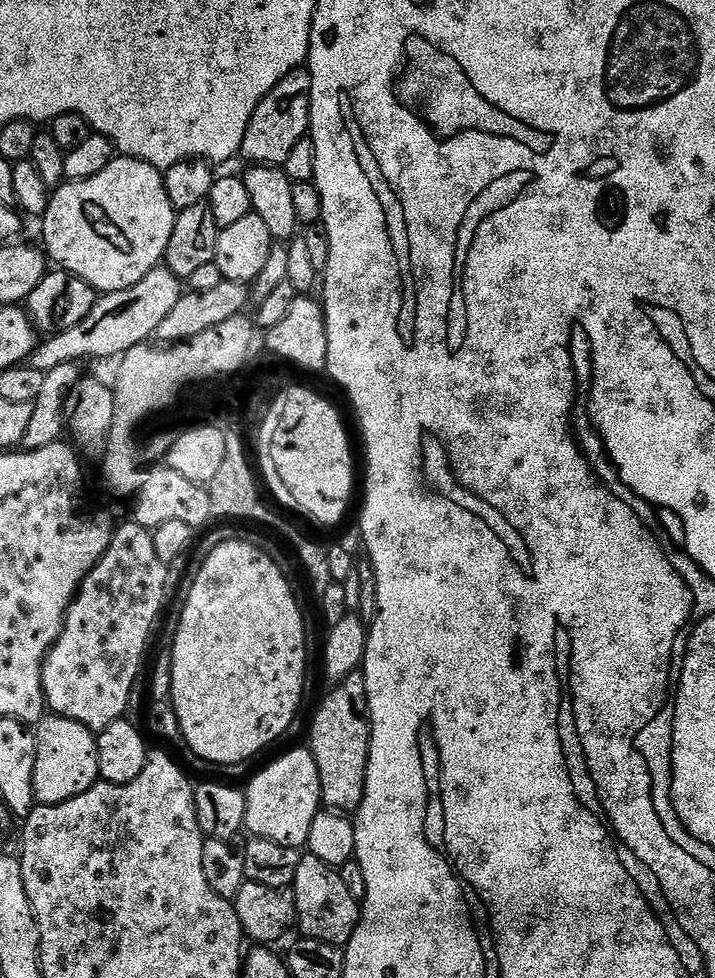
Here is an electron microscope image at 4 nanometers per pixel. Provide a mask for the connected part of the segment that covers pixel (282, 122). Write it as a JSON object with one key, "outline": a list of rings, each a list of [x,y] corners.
{"outline":[[[307,70],[291,72],[254,110],[240,152],[256,166],[283,166],[290,150],[309,135],[312,123],[312,75]]]}

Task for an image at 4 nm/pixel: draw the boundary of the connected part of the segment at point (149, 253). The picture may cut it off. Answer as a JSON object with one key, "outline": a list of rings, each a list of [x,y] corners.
{"outline":[[[120,154],[112,159],[106,170],[94,174],[94,178],[65,182],[51,193],[48,209],[42,217],[43,247],[53,265],[82,278],[97,293],[126,290],[134,286],[134,282],[142,282],[150,270],[161,267],[170,246],[170,234],[174,234],[177,215],[176,207],[170,202],[170,194],[166,194],[164,172],[150,166],[150,162]]]}

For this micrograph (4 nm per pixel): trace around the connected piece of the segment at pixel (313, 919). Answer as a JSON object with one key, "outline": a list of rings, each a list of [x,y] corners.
{"outline":[[[304,854],[300,861],[295,861],[296,877],[292,879],[290,885],[296,893],[296,924],[301,928],[303,935],[309,940],[321,940],[327,944],[346,946],[352,941],[352,935],[356,929],[356,924],[360,921],[361,901],[350,894],[346,882],[342,882],[339,871],[332,868],[322,858],[314,858],[311,854]]]}

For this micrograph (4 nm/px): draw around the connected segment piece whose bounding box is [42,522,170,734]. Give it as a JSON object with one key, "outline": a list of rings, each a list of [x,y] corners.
{"outline":[[[129,522],[121,523],[113,531],[112,541],[106,550],[106,554],[92,567],[92,573],[80,584],[80,591],[72,600],[72,605],[68,608],[68,613],[64,615],[64,629],[60,631],[60,636],[54,642],[54,646],[48,651],[48,657],[44,659],[44,669],[42,670],[42,690],[44,691],[45,705],[55,715],[65,716],[79,724],[85,724],[89,730],[99,734],[107,724],[112,724],[115,720],[121,719],[128,708],[128,703],[132,700],[132,687],[136,684],[136,679],[140,676],[140,663],[144,660],[144,651],[148,648],[148,639],[152,636],[152,627],[156,624],[156,619],[160,616],[160,611],[164,608],[164,599],[168,596],[168,576],[170,570],[162,566],[162,561],[158,558],[158,553],[154,551],[154,538],[149,529],[143,528],[141,524]]]}

